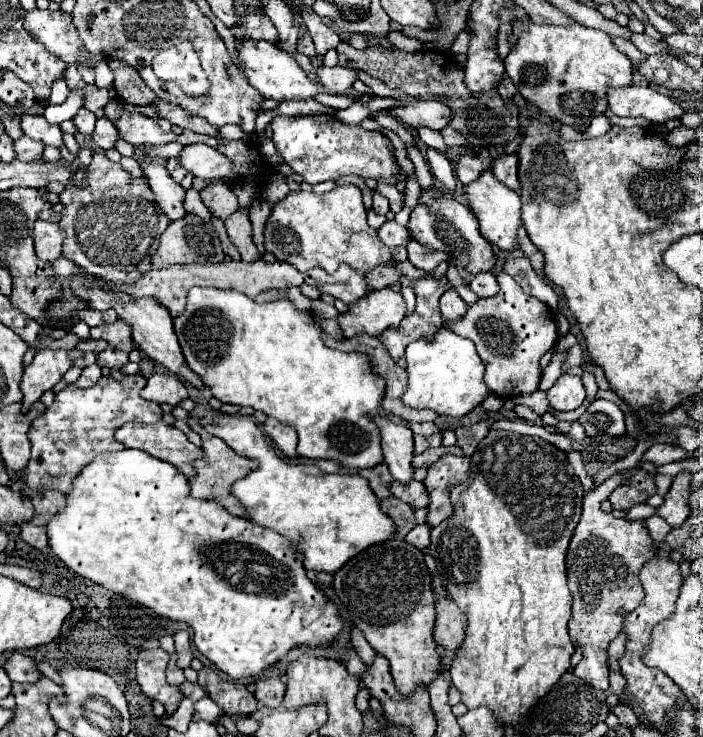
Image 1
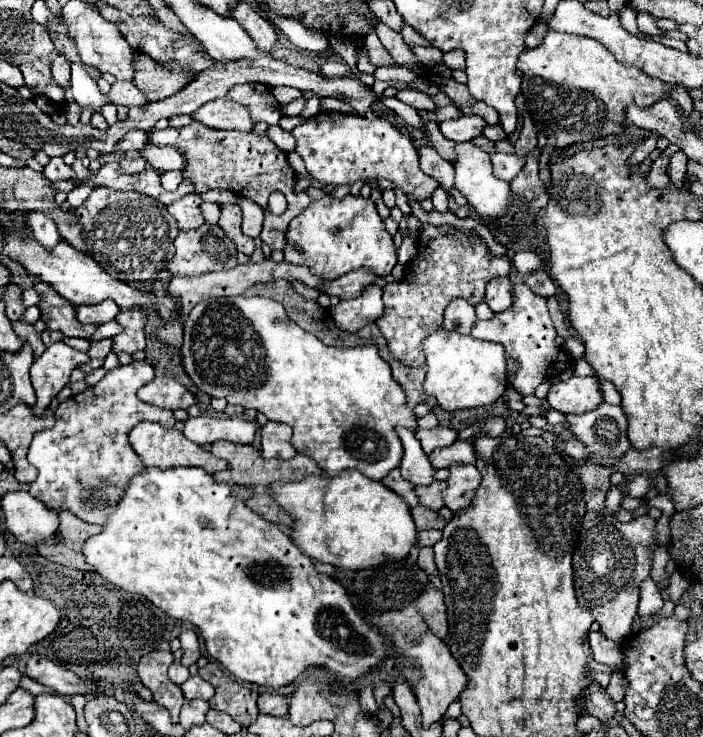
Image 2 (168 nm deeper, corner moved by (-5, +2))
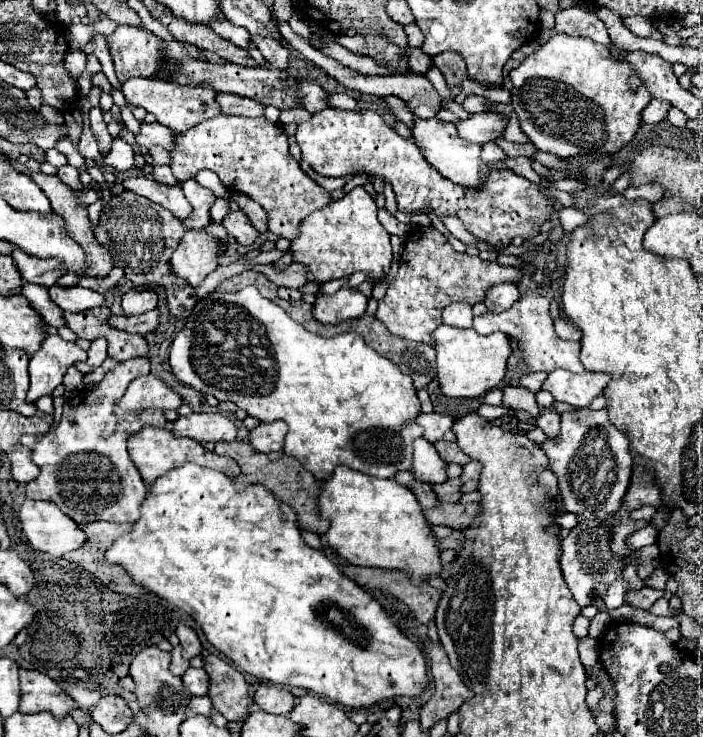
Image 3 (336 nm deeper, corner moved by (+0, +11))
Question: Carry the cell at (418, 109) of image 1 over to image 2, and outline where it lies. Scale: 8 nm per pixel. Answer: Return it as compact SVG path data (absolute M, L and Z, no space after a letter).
M460 116L454 120L444 120L438 124L442 134L454 142L470 142L474 136L482 134L482 128L486 126L484 118L480 116Z

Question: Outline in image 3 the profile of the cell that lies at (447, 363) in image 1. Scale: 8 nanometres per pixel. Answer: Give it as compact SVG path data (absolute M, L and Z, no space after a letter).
M441 325L433 333L437 351L437 377L447 397L479 397L501 383L511 355L509 337L503 333L479 335L475 329L457 329Z

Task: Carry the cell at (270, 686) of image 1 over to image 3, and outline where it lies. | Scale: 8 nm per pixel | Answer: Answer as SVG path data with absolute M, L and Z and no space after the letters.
M261 685L255 693L255 705L267 713L285 715L295 707L295 697L289 689L277 685Z

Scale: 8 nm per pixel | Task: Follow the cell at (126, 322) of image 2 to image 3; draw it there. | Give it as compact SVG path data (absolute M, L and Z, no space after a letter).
M129 289L123 295L123 309L127 315L141 315L145 311L155 309L157 301L159 301L159 295L153 289L141 289L141 291Z

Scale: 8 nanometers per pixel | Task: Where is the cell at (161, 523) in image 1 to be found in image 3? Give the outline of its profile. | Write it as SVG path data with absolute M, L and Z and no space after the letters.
M185 465L171 469L165 473L159 481L155 481L149 489L149 495L145 497L141 505L141 519L133 525L133 531L119 537L111 549L107 549L107 561L123 565L127 573L133 575L135 583L143 585L151 593L167 599L169 603L181 607L185 613L189 613L199 627L203 629L207 641L217 647L223 655L227 655L235 665L239 665L243 671L257 679L265 679L277 685L287 687L303 687L311 689L321 697L329 697L333 703L347 705L351 709L371 709L375 705L381 705L393 697L419 697L425 687L429 685L427 677L427 659L419 645L407 637L399 625L393 621L393 617L355 581L345 577L321 551L311 549L299 529L297 513L283 501L279 501L273 493L263 489L263 485L251 485L245 491L235 491L233 481L227 479L221 471L199 467L199 465Z

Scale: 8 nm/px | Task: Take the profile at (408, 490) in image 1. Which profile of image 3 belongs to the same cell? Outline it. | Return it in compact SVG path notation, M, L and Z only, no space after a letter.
M447 479L445 483L433 485L433 491L437 493L441 503L459 503L463 491L461 491L461 479Z

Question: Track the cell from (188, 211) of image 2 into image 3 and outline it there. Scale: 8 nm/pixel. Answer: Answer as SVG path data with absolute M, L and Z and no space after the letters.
M193 179L181 183L181 187L183 187L183 193L185 193L187 201L193 205L193 217L189 217L189 221L183 221L183 225L187 229L203 229L203 227L207 227L211 223L209 209L211 209L211 205L213 205L213 201L217 197L213 195L211 189L201 187Z

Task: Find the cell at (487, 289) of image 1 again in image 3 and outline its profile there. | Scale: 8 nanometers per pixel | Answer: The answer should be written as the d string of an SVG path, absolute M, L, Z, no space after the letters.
M495 285L495 289L489 291L487 299L485 299L485 305L489 311L505 311L509 309L517 299L521 297L517 285Z

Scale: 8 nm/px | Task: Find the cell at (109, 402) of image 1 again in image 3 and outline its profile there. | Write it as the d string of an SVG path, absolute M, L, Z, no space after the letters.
M147 357L129 359L117 365L113 371L105 373L103 381L95 389L83 389L65 401L63 417L57 429L45 433L43 437L23 437L21 443L33 449L33 463L37 463L41 469L39 477L27 483L29 499L41 499L59 505L61 511L67 513L75 523L135 523L139 519L139 507L145 501L147 485L129 459L127 439L147 425L165 427L167 421L163 411L123 411L117 407L117 401L135 377L147 373Z

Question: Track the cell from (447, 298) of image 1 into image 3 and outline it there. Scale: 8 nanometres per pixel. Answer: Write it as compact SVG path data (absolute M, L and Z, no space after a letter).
M453 303L443 309L443 323L451 327L471 327L473 313L471 307L465 303Z

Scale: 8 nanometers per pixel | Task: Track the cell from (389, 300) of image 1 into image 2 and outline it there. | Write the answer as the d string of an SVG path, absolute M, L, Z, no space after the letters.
M368 286L358 298L342 300L340 304L332 306L330 314L340 330L358 332L360 328L364 328L384 316L382 288Z

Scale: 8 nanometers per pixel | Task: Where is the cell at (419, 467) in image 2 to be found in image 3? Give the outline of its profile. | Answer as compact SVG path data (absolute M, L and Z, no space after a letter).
M427 439L415 441L415 457L411 473L425 483L443 483L447 479L447 463L437 455Z

